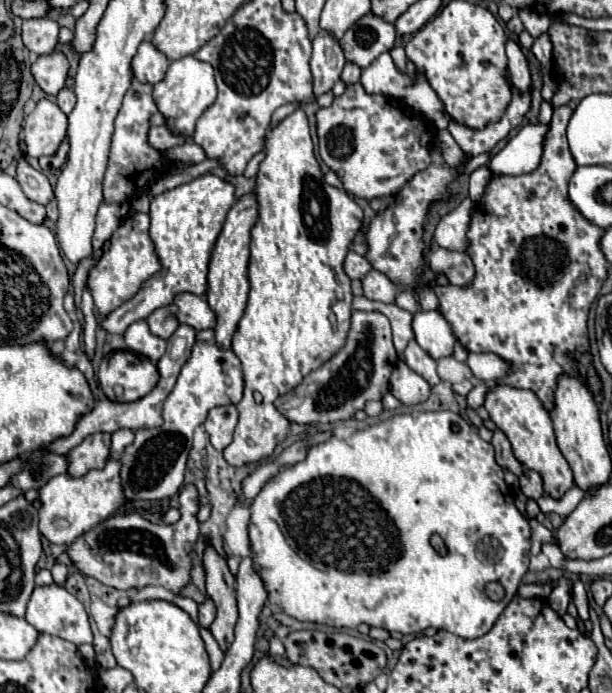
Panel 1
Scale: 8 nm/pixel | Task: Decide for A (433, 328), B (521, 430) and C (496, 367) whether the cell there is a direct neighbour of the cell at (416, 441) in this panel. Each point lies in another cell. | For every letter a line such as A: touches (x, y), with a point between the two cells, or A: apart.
A: apart
B: apart
C: apart

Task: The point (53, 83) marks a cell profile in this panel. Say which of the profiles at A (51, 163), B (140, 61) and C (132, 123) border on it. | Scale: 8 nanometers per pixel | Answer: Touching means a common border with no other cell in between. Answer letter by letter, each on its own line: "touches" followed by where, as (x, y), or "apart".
A: apart
B: apart
C: apart

